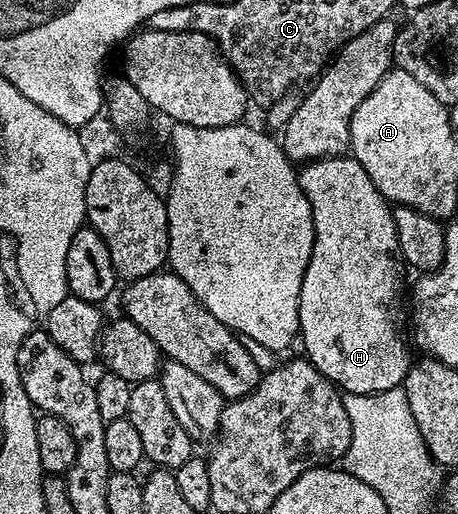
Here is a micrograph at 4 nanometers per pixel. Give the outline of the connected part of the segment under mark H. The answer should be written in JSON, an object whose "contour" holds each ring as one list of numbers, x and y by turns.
{"contour":[[353,155,340,157,323,157,320,161,311,161,301,166,298,173,298,182,302,188,302,194,308,199,312,209,314,220,314,246,308,267,304,271,304,279,300,287,300,315,298,316,298,331,300,342,306,350,304,356,311,361,328,380,333,381,343,394,347,393,379,393,389,389,397,389,406,380,406,372,412,364,410,349,406,346,406,329,408,333,408,309,402,306,402,269,404,262,402,254,398,252,398,240,396,239,396,227,394,226,394,215,391,202,376,191,376,183,368,179,368,171,360,167,360,163]]}

